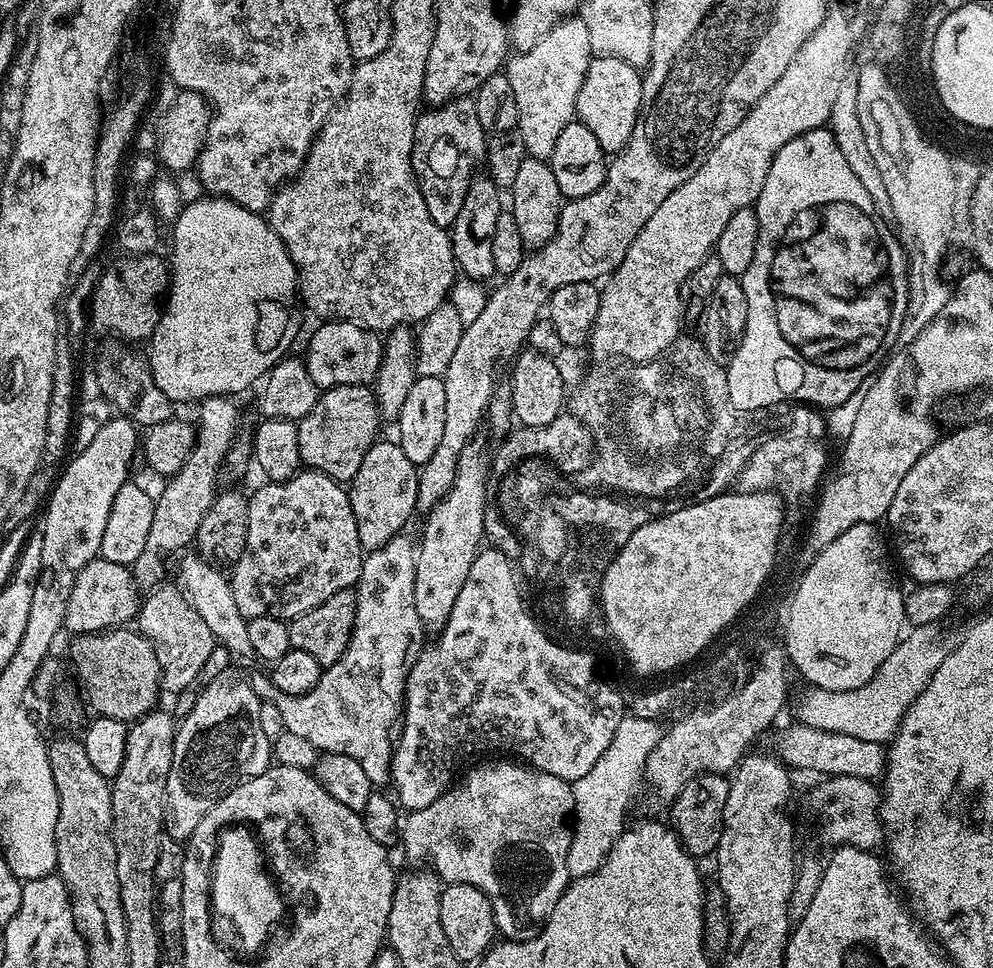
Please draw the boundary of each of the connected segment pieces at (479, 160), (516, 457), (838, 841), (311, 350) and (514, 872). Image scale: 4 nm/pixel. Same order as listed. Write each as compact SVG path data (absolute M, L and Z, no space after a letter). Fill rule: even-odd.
M472 98L448 100L427 110L416 118L412 169L416 185L422 190L422 202L426 202L426 210L430 210L430 218L434 218L438 226L451 229L477 175L476 167L485 163L489 137L482 130L482 122L478 122L478 110L474 110Z
M569 412L560 413L552 422L544 426L516 426L503 437L494 464L490 466L493 477L504 478L523 460L549 461L560 472L572 476L583 473L582 464L588 460L590 452L590 432L576 416Z
M829 776L812 792L812 808L820 823L820 836L831 846L876 850L885 843L884 825L880 822L882 792L873 781L852 776Z
M329 320L319 326L321 328L308 340L308 349L302 353L306 370L317 388L323 390L334 386L371 385L378 374L384 353L381 337L355 320Z
M508 758L492 759L496 760L490 761L489 764L480 764L477 768L470 769L468 773L465 771L463 773L464 780L457 779L437 800L430 802L430 806L417 812L408 812L402 824L402 845L404 844L404 852L410 859L429 860L432 863L429 864L431 871L435 872L444 884L478 886L478 890L482 890L482 894L486 894L486 898L490 898L490 906L494 910L494 918L496 919L496 931L504 940L529 940L536 936L536 933L550 918L554 906L558 906L558 898L562 898L562 894L570 883L570 877L566 870L566 854L570 850L570 842L572 841L570 821L574 816L572 810L574 794L571 783L554 774L540 772L524 762L511 764Z

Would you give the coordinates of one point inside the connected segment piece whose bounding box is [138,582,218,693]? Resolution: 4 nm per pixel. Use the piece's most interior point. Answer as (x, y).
(182, 643)

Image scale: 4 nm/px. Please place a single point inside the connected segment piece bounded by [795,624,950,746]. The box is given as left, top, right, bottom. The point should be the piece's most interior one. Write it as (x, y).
(872, 713)

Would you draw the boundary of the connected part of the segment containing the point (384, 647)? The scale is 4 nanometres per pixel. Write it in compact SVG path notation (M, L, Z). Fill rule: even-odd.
M401 534L386 542L386 546L365 555L364 565L360 571L360 582L354 589L356 617L352 637L342 658L338 658L338 662L327 665L321 671L318 686L314 686L310 694L291 696L282 694L282 690L274 687L267 689L267 699L274 706L278 706L278 714L282 714L284 731L306 738L306 742L310 742L321 753L333 752L346 754L346 758L354 758L354 762L358 762L362 770L366 770L366 778L370 778L374 786L384 786L391 781L394 742L390 736L388 738L388 731L391 730L392 723L394 728L401 719L408 669L420 655L422 645L425 643L426 629L418 618L418 610L414 606L417 551L413 538L411 540L408 534Z

